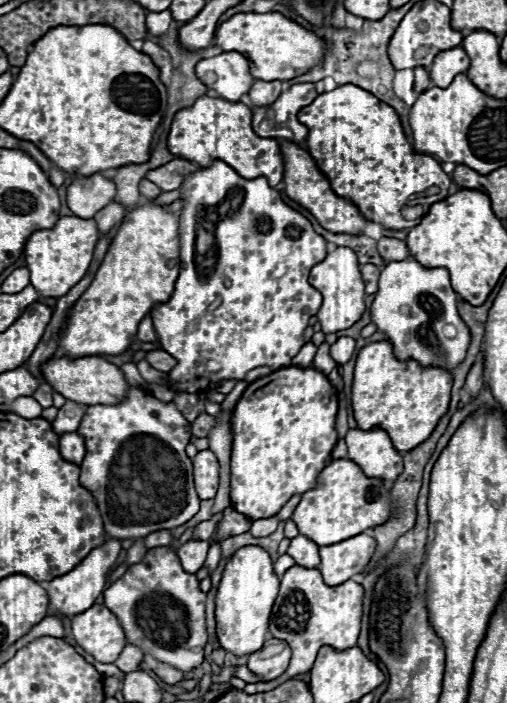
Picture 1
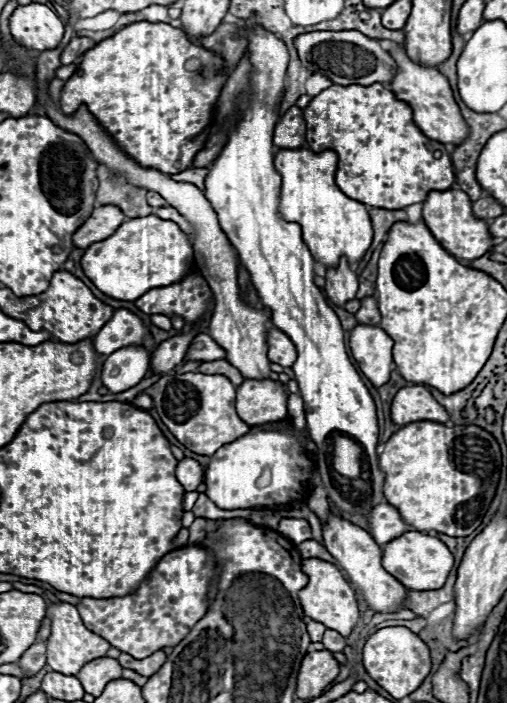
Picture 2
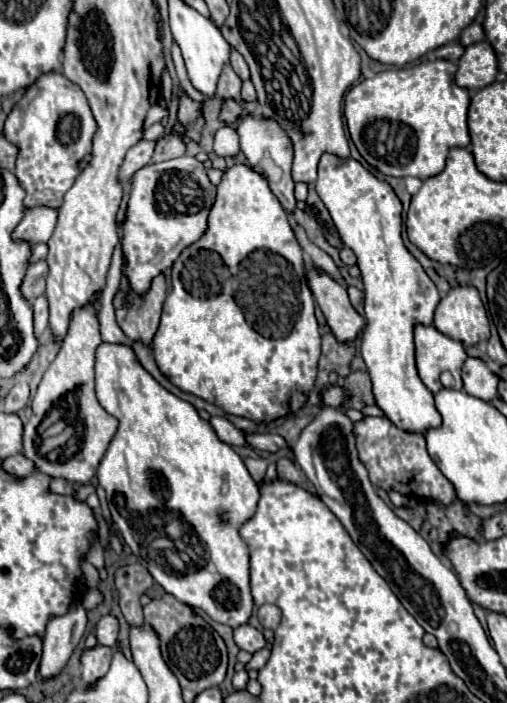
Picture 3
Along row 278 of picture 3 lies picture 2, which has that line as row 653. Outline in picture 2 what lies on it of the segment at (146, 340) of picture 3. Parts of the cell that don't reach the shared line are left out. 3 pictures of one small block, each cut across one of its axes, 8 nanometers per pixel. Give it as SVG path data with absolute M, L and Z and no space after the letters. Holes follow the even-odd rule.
M160 650L160 652L154 652L152 656L144 658L144 660L136 660L136 658L132 658L132 656L128 656L128 654L122 652L122 654L118 656L118 662L122 664L122 668L136 670L136 672L142 674L142 676L152 676L152 674L156 674L156 672L160 670L160 666L166 662L166 654Z

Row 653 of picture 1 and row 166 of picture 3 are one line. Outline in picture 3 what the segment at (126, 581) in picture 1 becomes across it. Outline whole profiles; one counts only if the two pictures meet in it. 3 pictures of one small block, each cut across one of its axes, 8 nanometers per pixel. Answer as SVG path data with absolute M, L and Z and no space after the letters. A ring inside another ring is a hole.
M180 156L172 160L164 160L160 164L148 164L134 172L134 176L128 180L128 204L126 204L126 216L120 224L120 244L122 244L122 274L128 280L130 290L136 296L144 296L148 288L152 286L152 280L160 276L164 270L172 268L172 264L178 260L180 252L188 248L188 244L194 244L204 236L208 224L206 218L210 214L210 208L216 198L216 186L208 180L206 168L202 162L198 162L194 156Z

